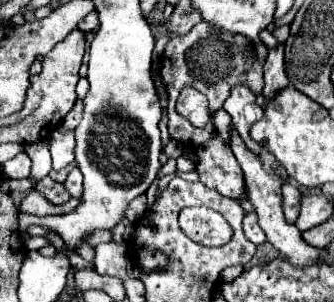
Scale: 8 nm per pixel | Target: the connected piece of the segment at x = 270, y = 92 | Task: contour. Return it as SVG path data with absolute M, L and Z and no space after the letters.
M279 43L275 49L269 49L269 57L265 61L265 87L263 87L263 95L269 99L273 97L279 89L289 85L287 73L285 73L285 59L283 59L283 51L285 45Z

